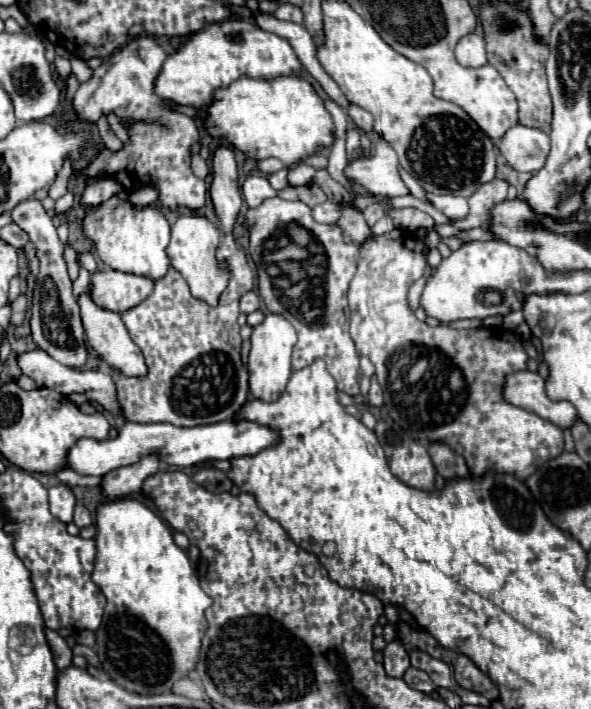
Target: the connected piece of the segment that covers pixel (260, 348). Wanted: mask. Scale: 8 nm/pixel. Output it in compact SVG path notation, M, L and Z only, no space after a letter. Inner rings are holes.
M267 313L263 323L253 327L251 333L251 353L249 353L249 393L263 401L275 401L291 377L291 351L297 341L293 325L277 313Z

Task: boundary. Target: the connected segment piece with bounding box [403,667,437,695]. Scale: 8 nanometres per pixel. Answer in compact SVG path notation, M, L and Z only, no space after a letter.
M409 667L407 671L405 671L405 675L403 675L403 679L405 679L405 683L409 683L409 687L413 687L415 691L421 691L421 693L433 693L437 687L435 687L435 683L431 681L431 677L425 673L425 671L421 671L421 669L415 669L415 667Z

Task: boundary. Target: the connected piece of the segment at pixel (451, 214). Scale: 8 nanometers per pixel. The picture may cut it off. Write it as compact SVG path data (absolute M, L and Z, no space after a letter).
M427 193L427 201L449 219L461 219L461 217L467 217L467 213L469 213L469 205L467 205L465 197Z

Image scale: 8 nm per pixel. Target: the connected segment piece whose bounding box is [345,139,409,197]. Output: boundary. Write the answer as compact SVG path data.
M383 139L377 141L377 151L369 159L351 161L345 167L345 179L361 185L371 195L397 197L407 195L407 187L397 173L397 153Z

